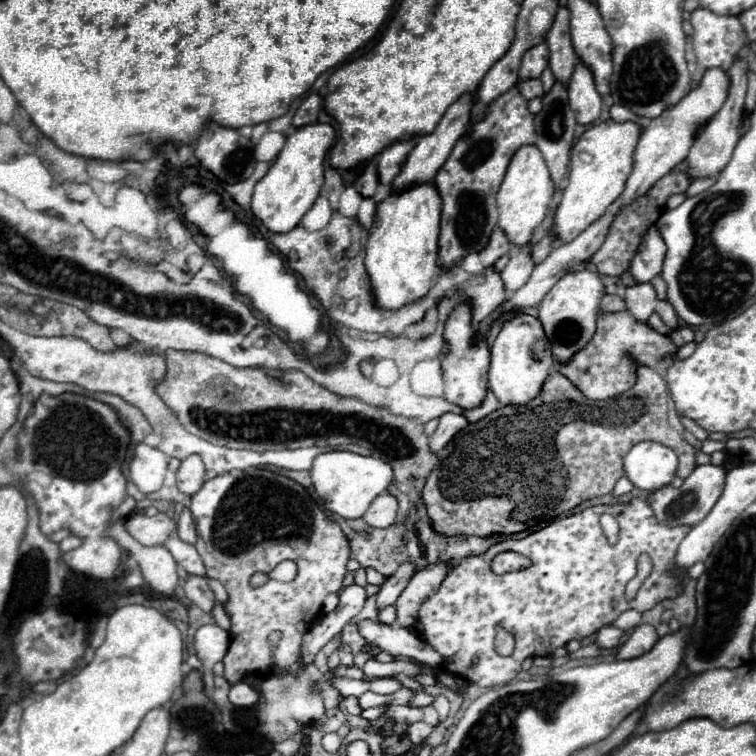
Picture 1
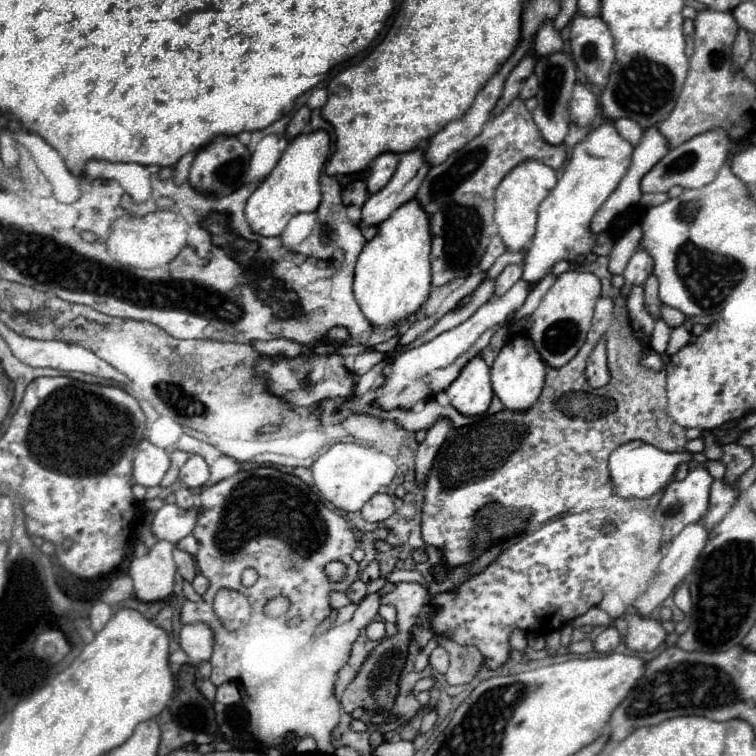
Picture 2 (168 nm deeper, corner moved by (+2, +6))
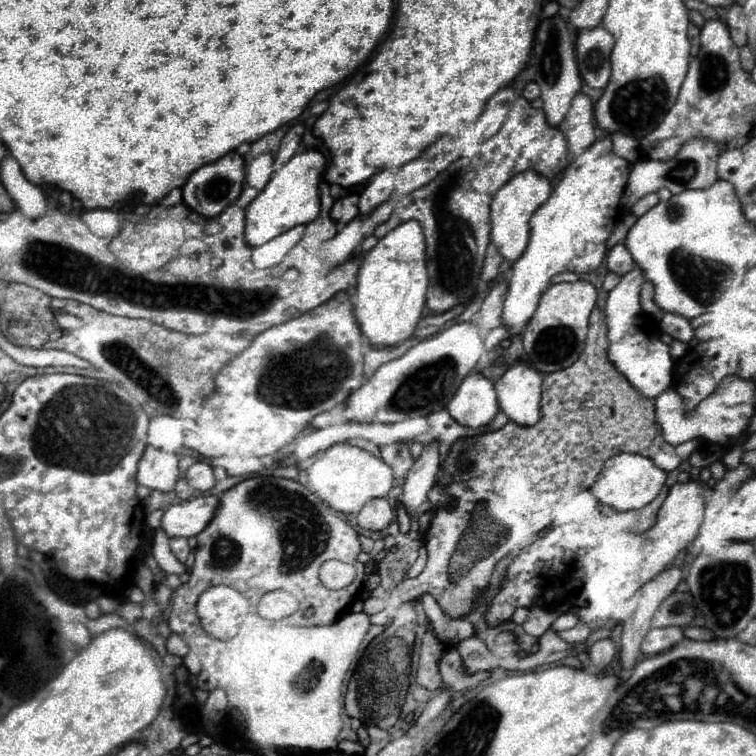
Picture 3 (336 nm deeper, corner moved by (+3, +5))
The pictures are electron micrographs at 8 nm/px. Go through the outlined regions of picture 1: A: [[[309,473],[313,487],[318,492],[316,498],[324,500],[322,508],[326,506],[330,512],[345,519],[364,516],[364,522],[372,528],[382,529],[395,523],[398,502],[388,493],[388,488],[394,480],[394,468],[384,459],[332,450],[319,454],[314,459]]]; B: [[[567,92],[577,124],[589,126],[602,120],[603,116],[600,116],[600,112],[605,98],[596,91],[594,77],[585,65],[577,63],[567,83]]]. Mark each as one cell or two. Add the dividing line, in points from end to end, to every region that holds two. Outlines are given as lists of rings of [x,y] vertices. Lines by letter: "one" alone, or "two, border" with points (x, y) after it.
A: two, border (387, 493), (380, 493), (369, 504), (364, 515)
B: one

